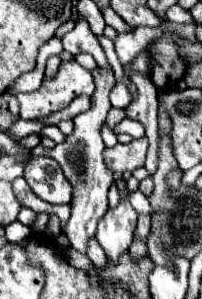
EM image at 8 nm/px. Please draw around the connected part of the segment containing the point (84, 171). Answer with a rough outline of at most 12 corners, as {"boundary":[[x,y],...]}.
{"boundary":[[94,68],[92,108],[38,156],[54,158],[74,188],[66,236],[86,254],[114,182],[100,128],[112,68]]}

